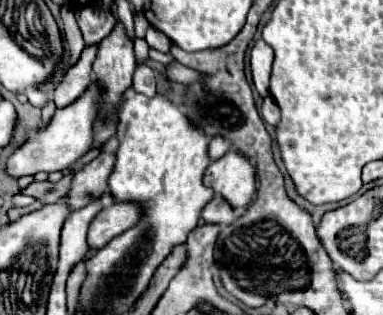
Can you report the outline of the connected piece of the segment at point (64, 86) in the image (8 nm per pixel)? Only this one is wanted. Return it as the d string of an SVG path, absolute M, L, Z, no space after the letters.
M87 46L79 58L79 62L67 70L67 74L63 76L63 80L55 86L53 92L53 100L57 104L57 108L67 106L69 102L77 100L85 88L91 84L91 64L95 60L95 48L97 46Z

